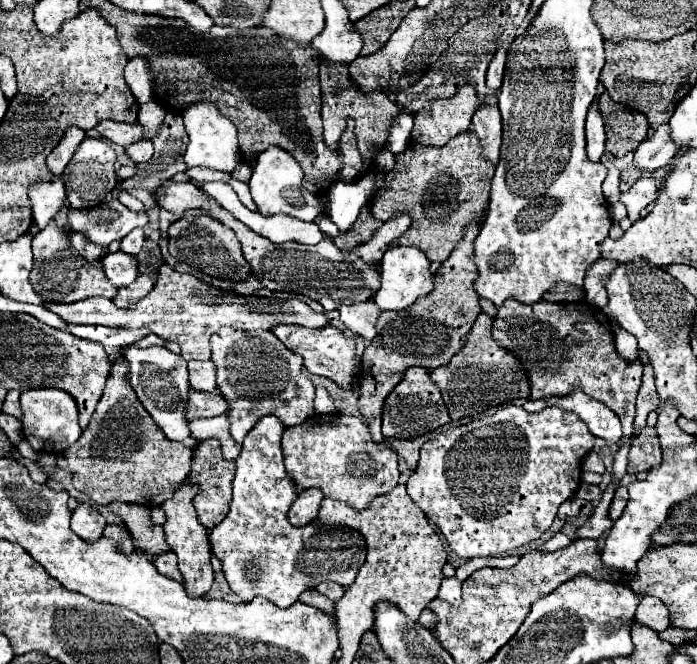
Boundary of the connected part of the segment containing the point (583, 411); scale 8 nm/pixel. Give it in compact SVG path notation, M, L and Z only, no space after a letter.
M573 389L567 397L543 397L539 401L537 399L527 401L523 405L523 409L541 411L551 405L577 413L589 425L589 429L595 437L601 437L611 443L617 443L622 437L622 426L617 415L601 401L595 401L593 397L585 395L581 389Z

